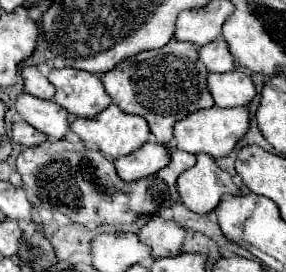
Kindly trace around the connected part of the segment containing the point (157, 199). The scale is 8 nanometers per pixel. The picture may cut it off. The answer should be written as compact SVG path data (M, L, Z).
M43 142L39 146L25 148L17 158L17 172L21 174L25 188L35 192L43 202L59 208L67 218L79 224L129 224L135 218L169 208L179 200L175 182L181 172L195 164L195 156L187 154L173 144L167 144L171 162L159 170L153 178L143 178L133 184L115 182L115 166L99 150L83 142Z

